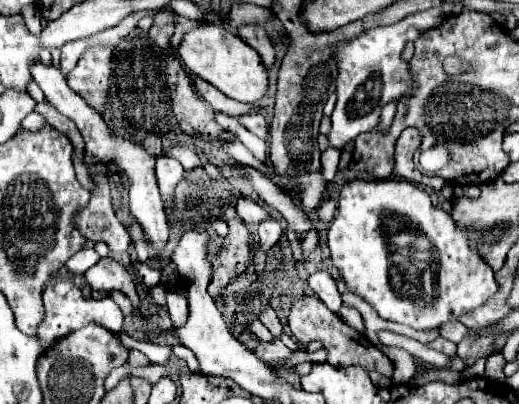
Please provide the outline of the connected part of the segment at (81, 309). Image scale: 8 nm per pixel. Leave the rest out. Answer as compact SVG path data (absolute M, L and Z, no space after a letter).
M52 277L44 291L42 291L42 299L44 299L44 309L46 309L46 315L42 319L42 323L38 325L38 339L40 339L40 345L42 345L42 351L48 351L50 347L54 347L58 343L58 339L66 337L68 333L76 331L76 329L82 329L86 327L88 323L96 323L112 333L118 333L122 329L122 321L124 321L124 315L120 311L120 307L110 299L110 297L104 297L104 299L88 299L82 295L80 287L76 287L70 279L64 279L64 277Z

